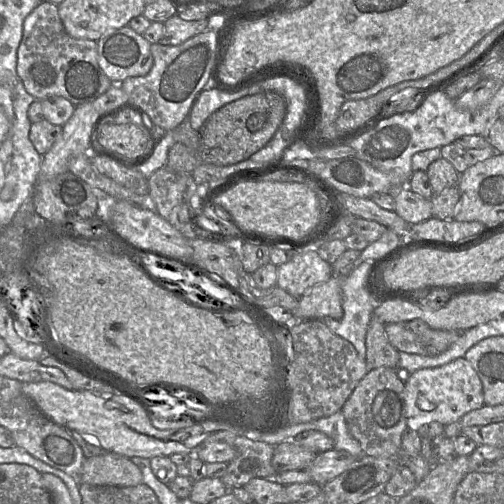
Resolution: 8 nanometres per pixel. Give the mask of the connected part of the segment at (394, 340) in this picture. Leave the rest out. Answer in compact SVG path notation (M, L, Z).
M420 319L385 324L389 342L399 351L436 356L458 340L463 331L433 329Z

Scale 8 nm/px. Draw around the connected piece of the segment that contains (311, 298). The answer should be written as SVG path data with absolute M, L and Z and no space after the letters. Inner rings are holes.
M332 277L308 289L300 298L298 306L292 310L295 321L343 317L342 280L345 277Z

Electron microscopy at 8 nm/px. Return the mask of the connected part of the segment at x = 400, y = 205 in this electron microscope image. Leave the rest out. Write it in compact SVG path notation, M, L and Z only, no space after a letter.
M408 186L392 188L390 194L396 203L396 213L409 225L414 225L432 217L430 199L415 194Z

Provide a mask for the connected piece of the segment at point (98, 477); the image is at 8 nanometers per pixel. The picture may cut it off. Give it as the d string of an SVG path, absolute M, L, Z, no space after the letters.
M106 452L86 458L78 480L80 483L96 486L129 487L143 483L143 475L131 459L114 452Z

